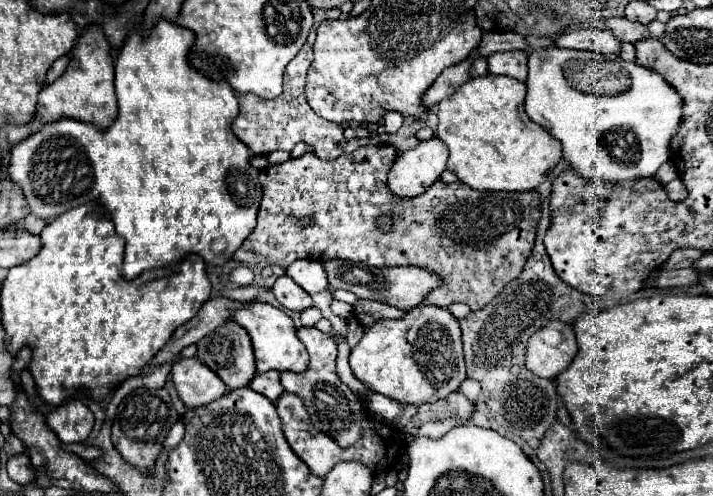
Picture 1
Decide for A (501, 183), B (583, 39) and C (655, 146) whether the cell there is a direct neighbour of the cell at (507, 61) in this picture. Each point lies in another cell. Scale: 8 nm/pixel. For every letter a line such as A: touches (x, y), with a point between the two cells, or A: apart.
A: touches (507, 75)
B: apart
C: touches (527, 67)

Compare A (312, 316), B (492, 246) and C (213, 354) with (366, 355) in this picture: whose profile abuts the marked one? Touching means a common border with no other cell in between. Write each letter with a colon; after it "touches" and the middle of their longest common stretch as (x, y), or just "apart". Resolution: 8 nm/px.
A: apart
B: touches (434, 305)
C: apart

